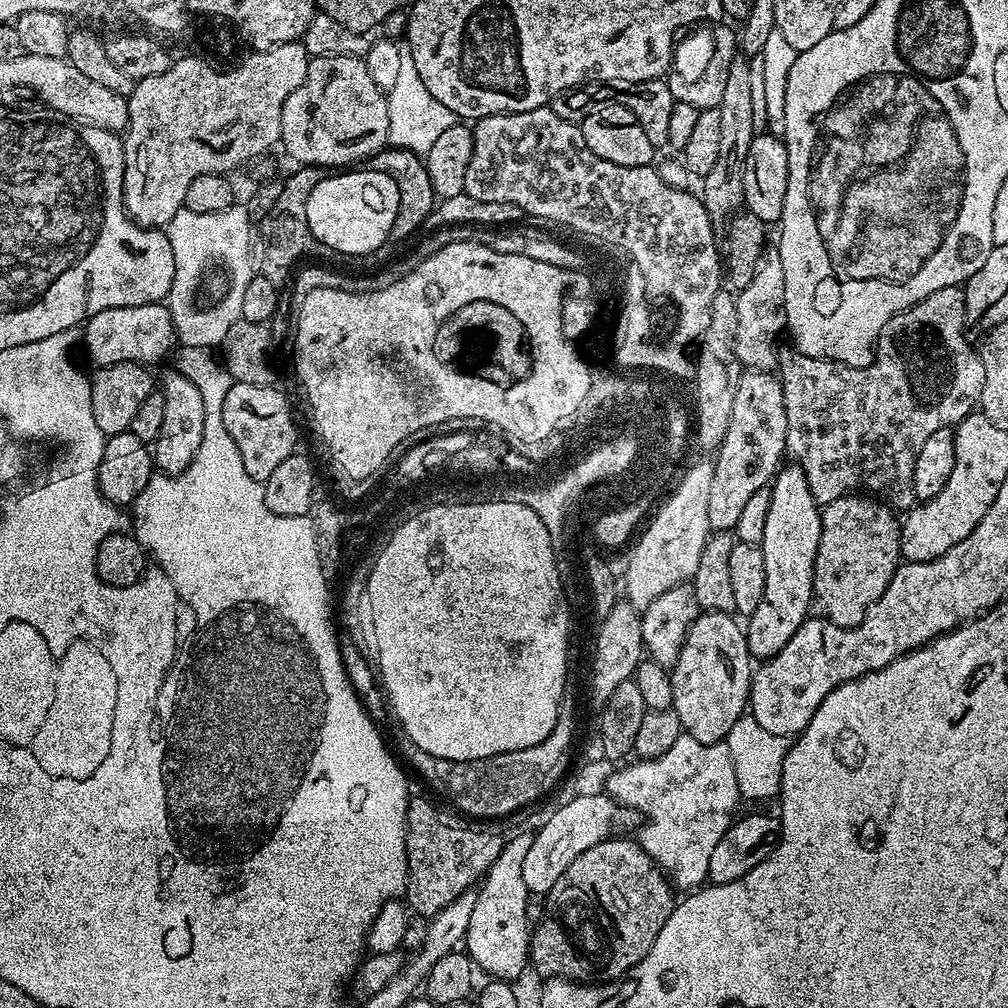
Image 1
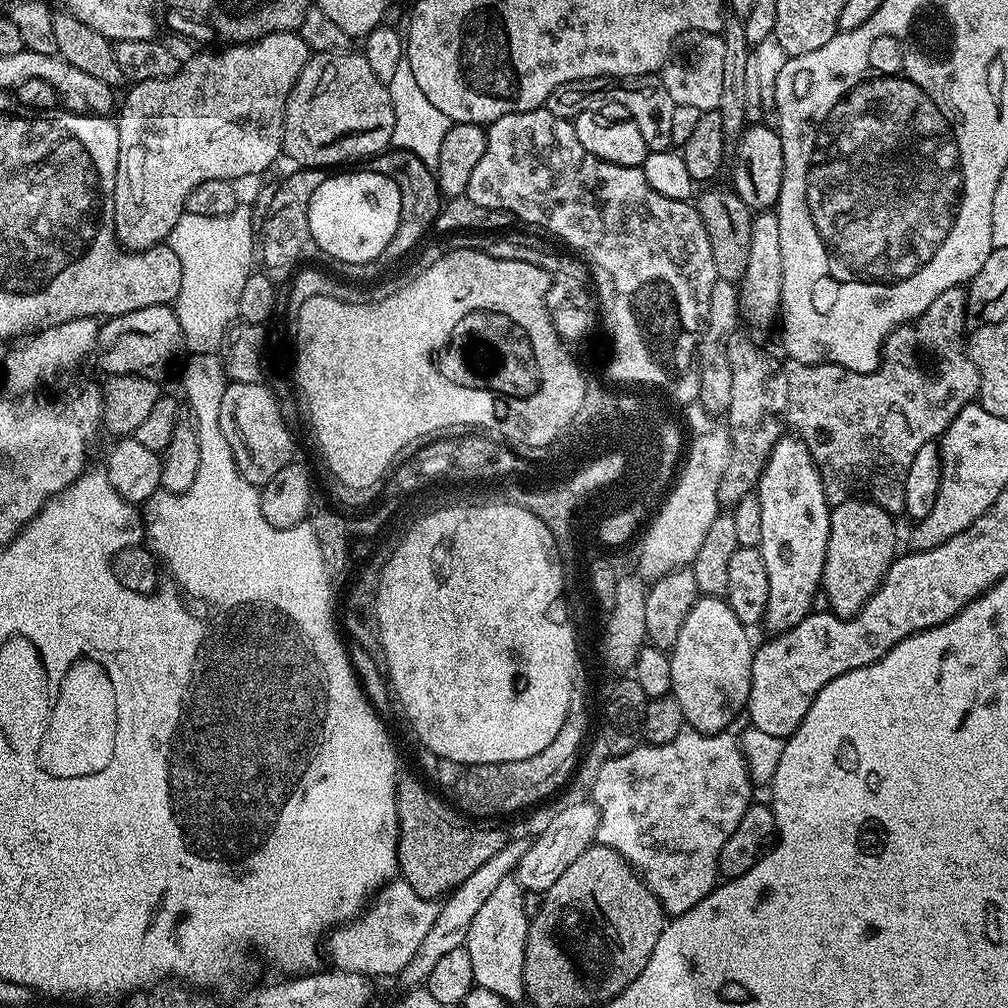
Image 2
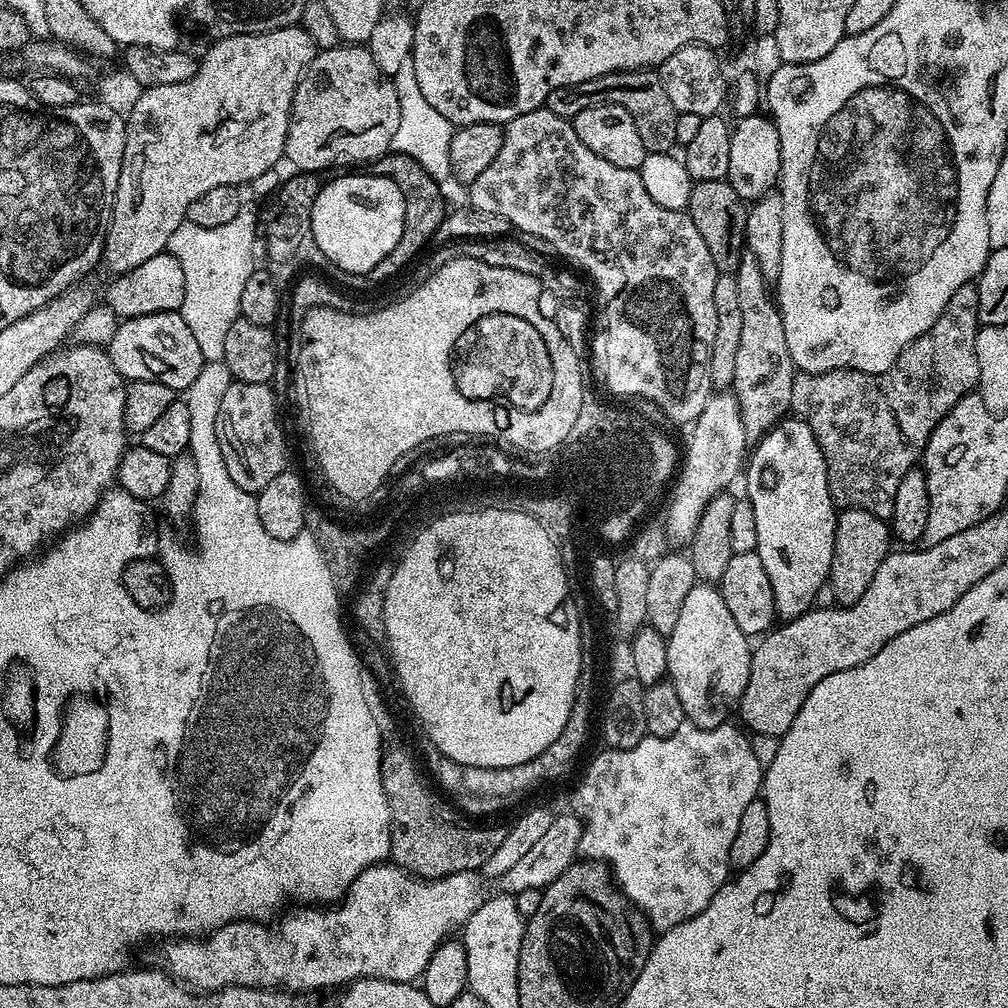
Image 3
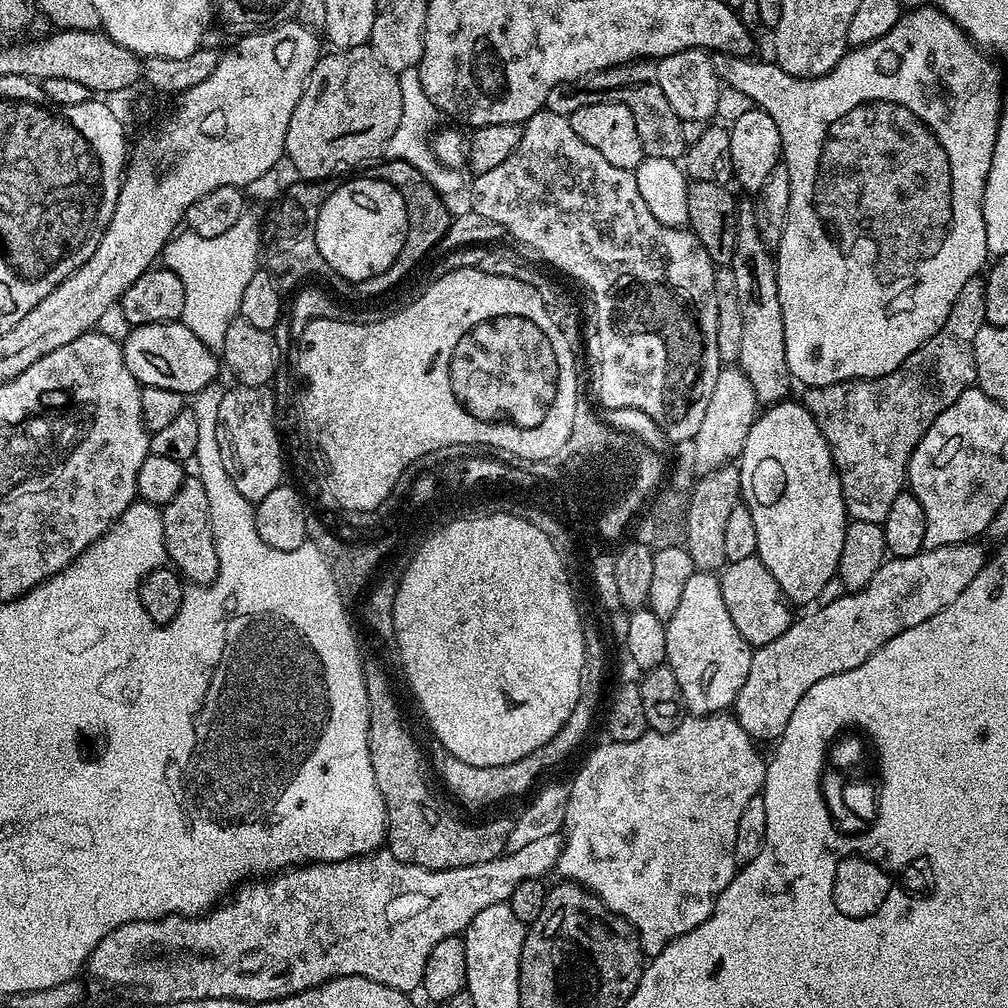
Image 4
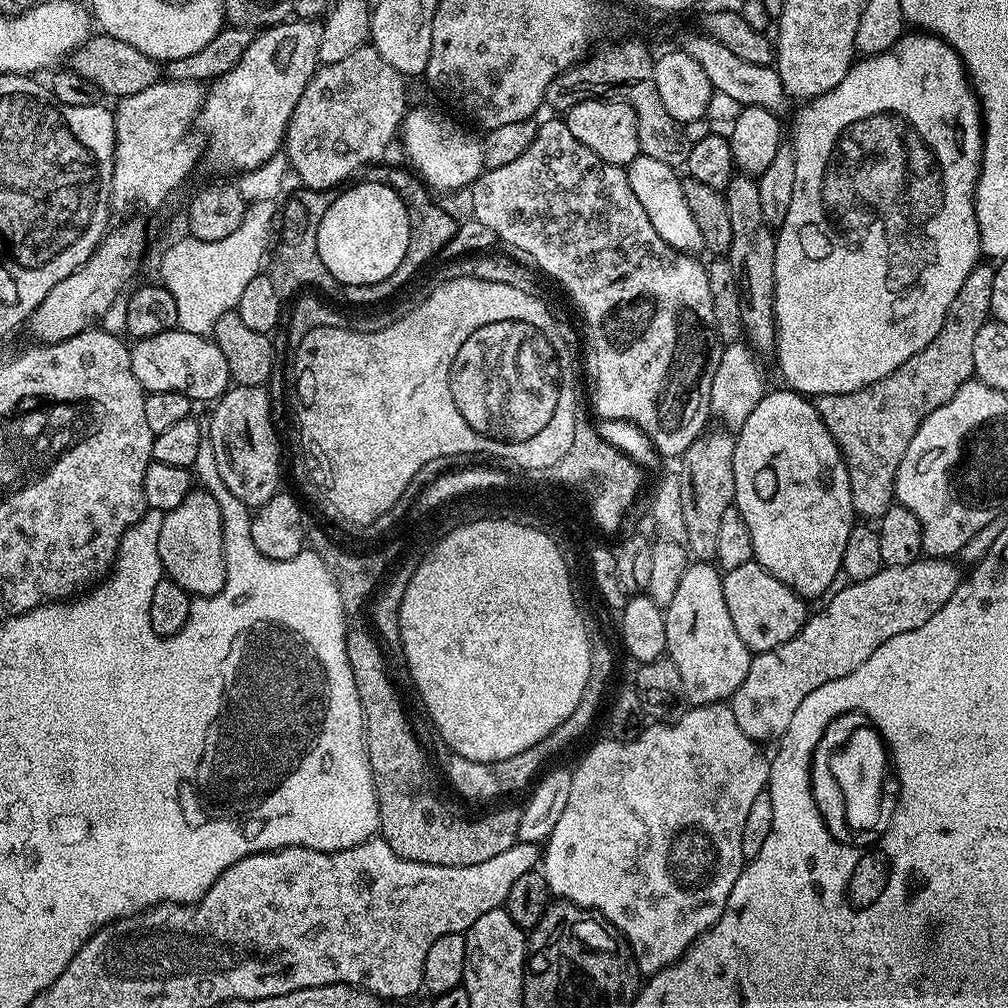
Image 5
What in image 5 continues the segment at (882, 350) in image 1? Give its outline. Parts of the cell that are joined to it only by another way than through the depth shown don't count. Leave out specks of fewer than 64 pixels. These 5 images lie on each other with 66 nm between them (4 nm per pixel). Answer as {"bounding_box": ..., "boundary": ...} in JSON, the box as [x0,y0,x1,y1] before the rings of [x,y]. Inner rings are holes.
{"bounding_box":[814,262,995,522],"boundary":[[[977,262],[974,270],[966,274],[966,282],[962,282],[962,290],[958,290],[958,298],[950,302],[950,310],[942,322],[942,330],[934,334],[934,342],[926,346],[926,350],[918,350],[914,358],[902,362],[898,370],[886,374],[878,382],[866,386],[862,390],[854,390],[846,394],[826,394],[815,397],[814,403],[826,430],[834,438],[834,442],[844,455],[844,461],[850,474],[850,494],[852,505],[857,517],[866,519],[868,522],[879,521],[882,514],[892,507],[896,495],[896,475],[898,466],[906,454],[906,446],[910,446],[910,438],[918,434],[918,426],[938,406],[946,406],[954,394],[958,394],[958,386],[974,376],[974,338],[978,338],[978,330],[988,323],[990,319],[990,290],[994,283],[995,267],[988,262]]]}

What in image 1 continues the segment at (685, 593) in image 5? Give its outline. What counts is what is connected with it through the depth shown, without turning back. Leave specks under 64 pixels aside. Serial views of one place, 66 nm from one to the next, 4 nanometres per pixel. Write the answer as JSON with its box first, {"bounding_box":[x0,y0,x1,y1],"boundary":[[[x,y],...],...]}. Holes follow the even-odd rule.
{"bounding_box":[670,611,753,744],"boundary":[[[701,611],[686,634],[686,642],[682,646],[682,654],[678,654],[670,671],[674,698],[671,709],[678,714],[681,729],[687,735],[698,738],[703,744],[719,744],[730,734],[730,728],[745,715],[749,707],[748,695],[752,693],[753,657],[748,655],[748,637],[745,629],[732,621],[727,612]]]}

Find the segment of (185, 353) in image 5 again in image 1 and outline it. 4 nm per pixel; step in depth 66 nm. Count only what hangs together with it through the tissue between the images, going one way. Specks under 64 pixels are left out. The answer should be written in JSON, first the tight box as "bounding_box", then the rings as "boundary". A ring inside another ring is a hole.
{"bounding_box":[82,303,177,368],"boundary":[[[163,303],[107,308],[87,317],[83,328],[82,348],[84,344],[89,358],[94,362],[93,365],[102,368],[118,362],[153,366],[152,364],[158,363],[171,350],[172,344],[177,343],[172,315]]]}

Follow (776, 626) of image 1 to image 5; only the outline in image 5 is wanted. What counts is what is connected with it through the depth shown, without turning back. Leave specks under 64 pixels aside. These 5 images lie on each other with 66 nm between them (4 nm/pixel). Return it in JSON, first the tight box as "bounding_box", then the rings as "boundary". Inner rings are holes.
{"bounding_box":[734,390,858,598],"boundary":[[[791,390],[769,391],[750,410],[750,418],[735,433],[734,507],[742,514],[752,539],[752,554],[778,582],[805,598],[819,598],[830,581],[842,572],[842,554],[858,517],[852,505],[850,474],[844,455],[822,422],[815,403]]]}

